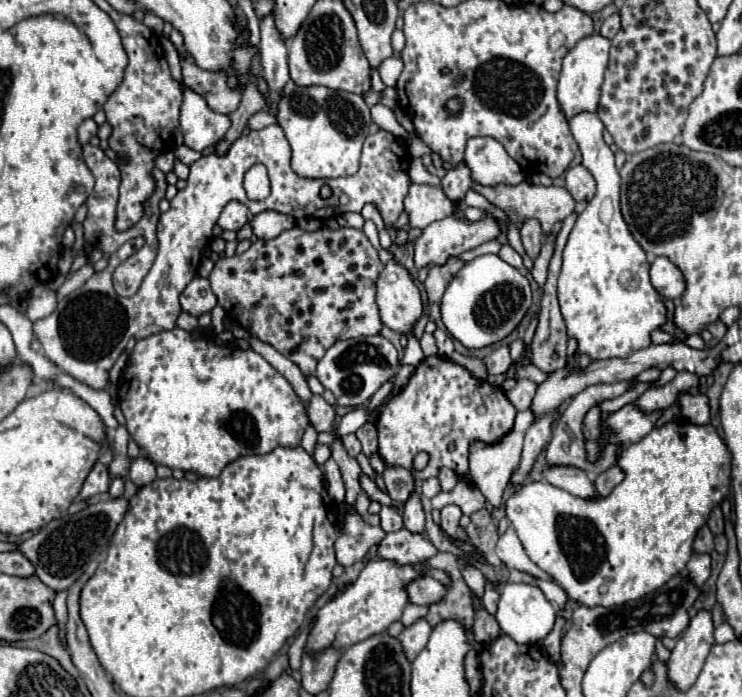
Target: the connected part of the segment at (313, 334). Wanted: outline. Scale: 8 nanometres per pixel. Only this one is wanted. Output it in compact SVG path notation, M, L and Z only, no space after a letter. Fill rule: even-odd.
M292 227L270 241L254 241L250 249L240 255L218 259L208 279L212 283L214 295L218 297L218 305L232 321L244 327L252 337L272 345L278 353L294 361L304 377L310 377L316 373L316 365L324 357L326 349L330 349L334 341L340 341L344 333L350 333L352 337L364 337L378 335L382 331L374 289L380 265L382 261L378 251L360 229L322 227L318 231L304 231Z

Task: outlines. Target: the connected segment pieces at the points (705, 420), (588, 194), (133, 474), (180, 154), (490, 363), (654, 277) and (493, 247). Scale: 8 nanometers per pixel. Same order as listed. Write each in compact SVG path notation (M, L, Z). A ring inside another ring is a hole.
M680 395L678 399L682 407L682 417L694 425L710 425L708 397L706 395Z
M576 165L566 171L566 189L576 201L590 201L596 191L596 181L584 165Z
M144 457L134 459L134 461L132 461L132 465L130 465L130 475L128 475L128 477L132 479L132 483L134 483L136 487L148 485L150 481L154 481L154 479L156 479L154 463L150 463L150 461L148 461L148 459L144 459Z
M182 145L182 147L178 147L174 155L176 155L176 159L178 159L178 161L182 161L184 165L192 165L194 161L198 161L198 159L202 157L202 153L198 153L198 151L194 151L194 149L190 149L190 147L186 147L186 145Z
M508 345L496 347L490 355L484 357L484 363L488 367L488 373L504 373L510 367L510 363L512 363L510 347Z
M656 257L650 265L650 281L664 299L678 299L686 287L680 269L668 257Z
M492 240L487 243L484 243L477 248L464 252L459 257L465 263L472 261L476 257L484 254L498 254L501 249L502 244L500 244L497 240Z

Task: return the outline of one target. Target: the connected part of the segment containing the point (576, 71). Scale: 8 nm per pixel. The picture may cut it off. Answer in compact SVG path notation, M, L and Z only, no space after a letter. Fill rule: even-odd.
M592 33L590 37L584 37L578 41L570 53L562 61L562 73L558 81L558 101L562 105L562 111L566 117L572 117L580 111L596 111L598 97L600 97L600 85L604 79L604 71L608 67L608 51L612 41L602 37L600 33Z

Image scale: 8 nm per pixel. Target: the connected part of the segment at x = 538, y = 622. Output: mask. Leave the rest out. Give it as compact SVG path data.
M508 581L500 593L496 621L500 623L500 629L510 635L520 645L534 645L542 641L554 627L556 621L556 609L554 605L544 597L544 593L536 585L528 583L512 583Z

